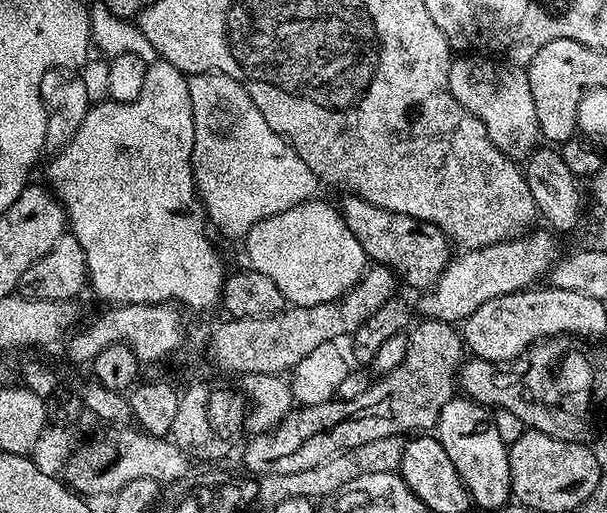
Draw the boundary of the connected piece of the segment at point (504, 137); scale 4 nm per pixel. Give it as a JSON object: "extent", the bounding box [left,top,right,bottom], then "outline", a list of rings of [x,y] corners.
{"extent":[449,57,543,160],"outline":[[[469,57],[454,58],[449,64],[449,88],[455,101],[483,123],[487,137],[491,137],[508,159],[527,160],[543,139],[539,117],[535,113],[535,97],[531,97],[528,70],[493,57],[465,58]]]}

